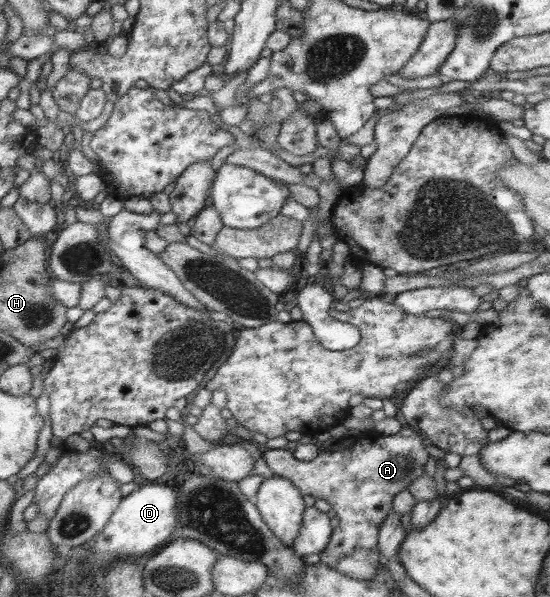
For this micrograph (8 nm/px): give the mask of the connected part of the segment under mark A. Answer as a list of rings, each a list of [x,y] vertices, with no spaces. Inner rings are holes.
[[[407,425],[393,435],[383,435],[374,429],[359,431],[354,436],[344,436],[336,442],[335,450],[325,450],[319,448],[318,454],[311,461],[299,461],[293,457],[292,450],[279,448],[262,448],[262,457],[271,469],[274,476],[289,479],[302,494],[311,495],[315,499],[324,499],[331,509],[334,509],[338,526],[332,529],[329,541],[323,550],[319,552],[320,562],[327,567],[332,567],[339,573],[349,577],[369,580],[374,575],[374,569],[381,556],[376,548],[378,529],[383,518],[392,507],[393,495],[398,491],[405,490],[413,481],[421,477],[424,473],[425,462],[429,454],[425,451],[425,438],[416,428]]]

